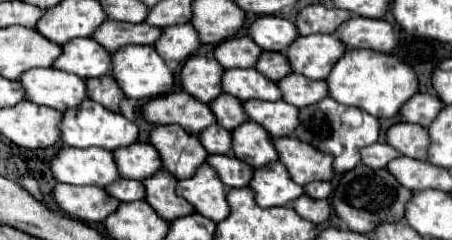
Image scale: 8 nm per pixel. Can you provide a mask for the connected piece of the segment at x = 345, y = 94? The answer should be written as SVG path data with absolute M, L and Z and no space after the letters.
M347 49L333 65L325 83L331 99L341 105L365 109L377 119L395 117L399 113L399 105L417 93L417 75L407 63L391 55L375 53L371 49Z

